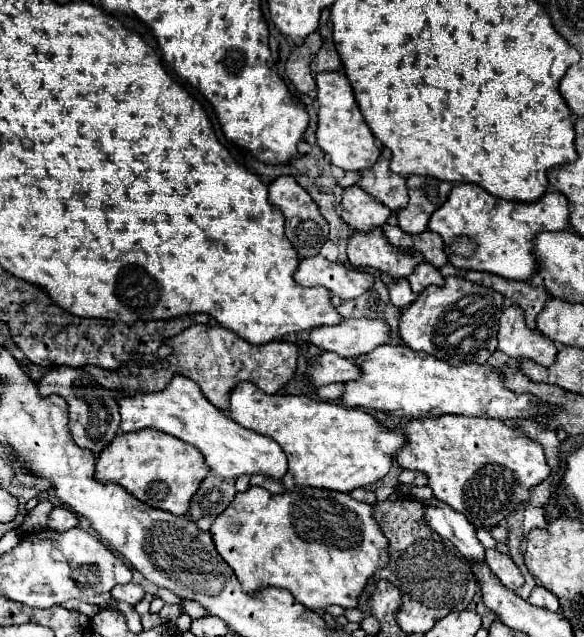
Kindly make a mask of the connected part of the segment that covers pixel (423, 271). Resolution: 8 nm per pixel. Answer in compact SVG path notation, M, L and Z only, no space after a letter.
M422 261L422 263L414 269L414 273L408 277L408 281L410 281L412 291L414 291L416 295L420 295L428 285L438 285L438 287L444 285L442 273L440 273L432 263L426 263L426 261Z

